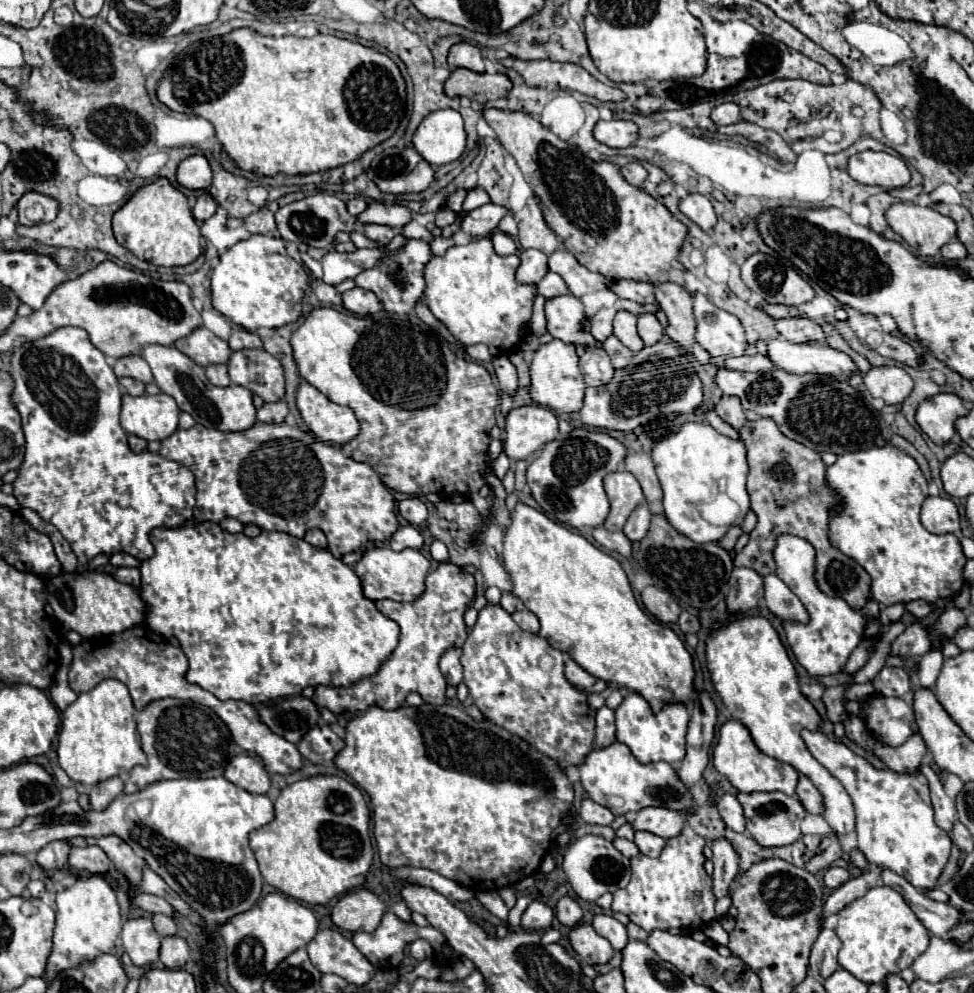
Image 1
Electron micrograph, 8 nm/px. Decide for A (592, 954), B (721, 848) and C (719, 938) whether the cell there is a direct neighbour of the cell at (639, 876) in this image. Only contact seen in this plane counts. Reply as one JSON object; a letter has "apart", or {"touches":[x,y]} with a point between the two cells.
{"A":"apart","B":{"touches":[712,888]},"C":{"touches":[709,923]}}

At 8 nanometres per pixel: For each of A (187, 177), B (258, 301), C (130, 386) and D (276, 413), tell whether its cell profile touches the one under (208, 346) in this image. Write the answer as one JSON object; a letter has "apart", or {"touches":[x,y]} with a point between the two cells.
{"A":"apart","B":"apart","C":"apart","D":"apart"}

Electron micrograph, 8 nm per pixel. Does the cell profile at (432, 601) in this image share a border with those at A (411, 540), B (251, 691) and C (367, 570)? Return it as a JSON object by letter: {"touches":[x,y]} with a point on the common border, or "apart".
{"A":"apart","B":{"touches":[382,660]},"C":{"touches":[411,599]}}

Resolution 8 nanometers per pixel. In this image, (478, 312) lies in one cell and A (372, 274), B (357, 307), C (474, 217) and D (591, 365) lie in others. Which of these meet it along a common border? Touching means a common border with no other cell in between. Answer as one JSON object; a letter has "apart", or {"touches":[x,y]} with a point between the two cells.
{"A":{"touches":[423,276]},"B":"apart","C":{"touches":[481,236]},"D":"apart"}

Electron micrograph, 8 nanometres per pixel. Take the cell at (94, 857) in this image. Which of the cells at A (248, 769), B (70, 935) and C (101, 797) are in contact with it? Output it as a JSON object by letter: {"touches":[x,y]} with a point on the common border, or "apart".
{"A":"apart","B":{"touches":[94,873]},"C":"apart"}

